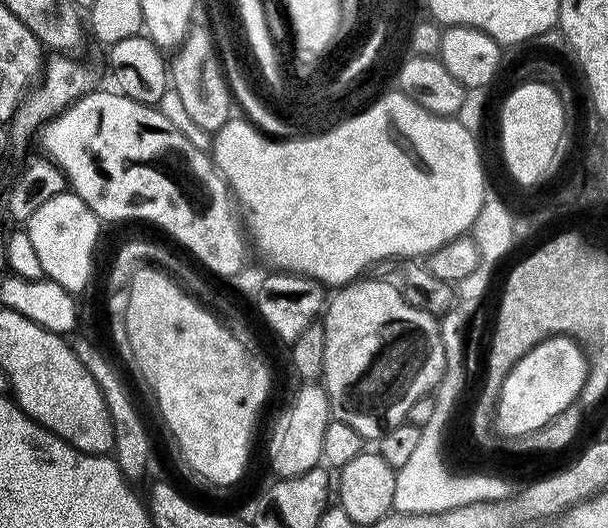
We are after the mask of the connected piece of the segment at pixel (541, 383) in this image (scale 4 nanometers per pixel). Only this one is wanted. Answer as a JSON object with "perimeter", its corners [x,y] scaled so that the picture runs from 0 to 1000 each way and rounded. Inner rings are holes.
{"perimeter":[[[916,633],[910,640],[893,644],[883,657],[875,659],[844,697],[827,720],[816,765],[814,814],[819,822],[832,822],[832,831],[860,826],[863,820],[880,818],[893,811],[923,780],[944,767],[956,752],[956,737],[969,708],[969,688],[957,650],[947,638],[933,633]]]}

